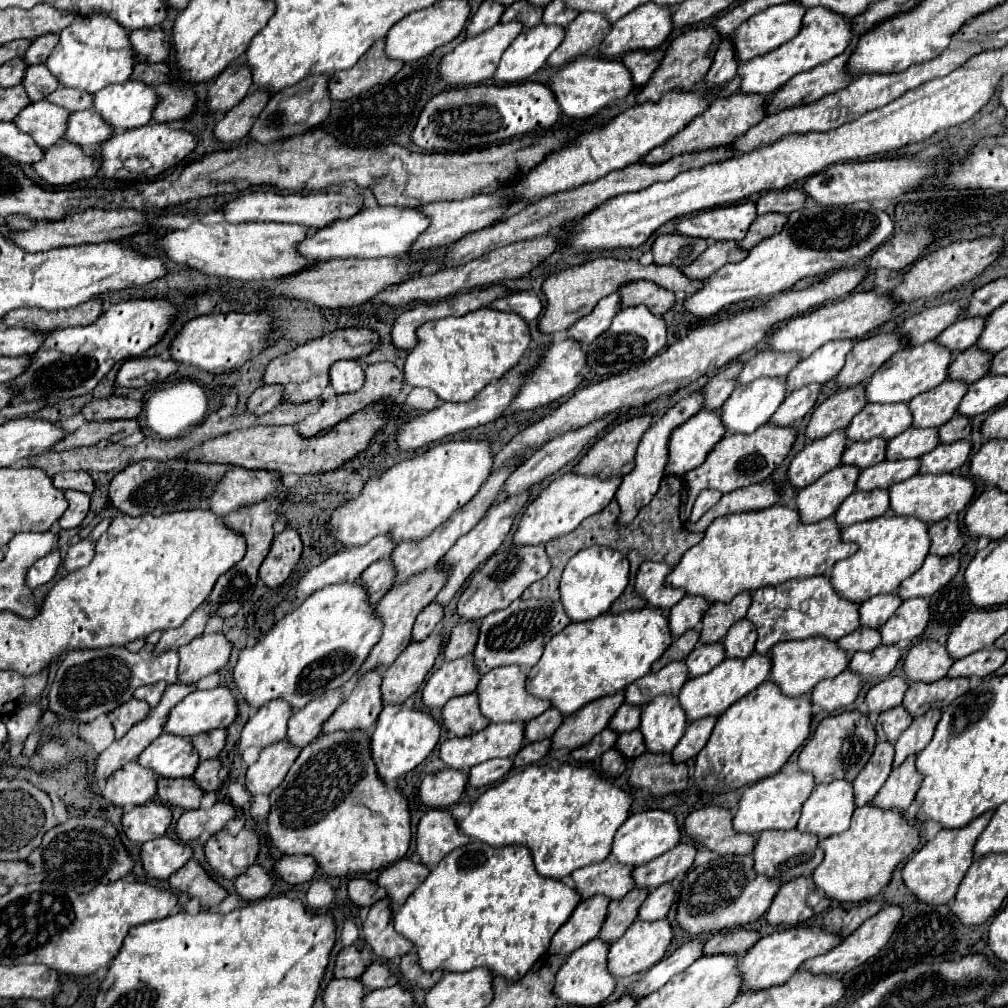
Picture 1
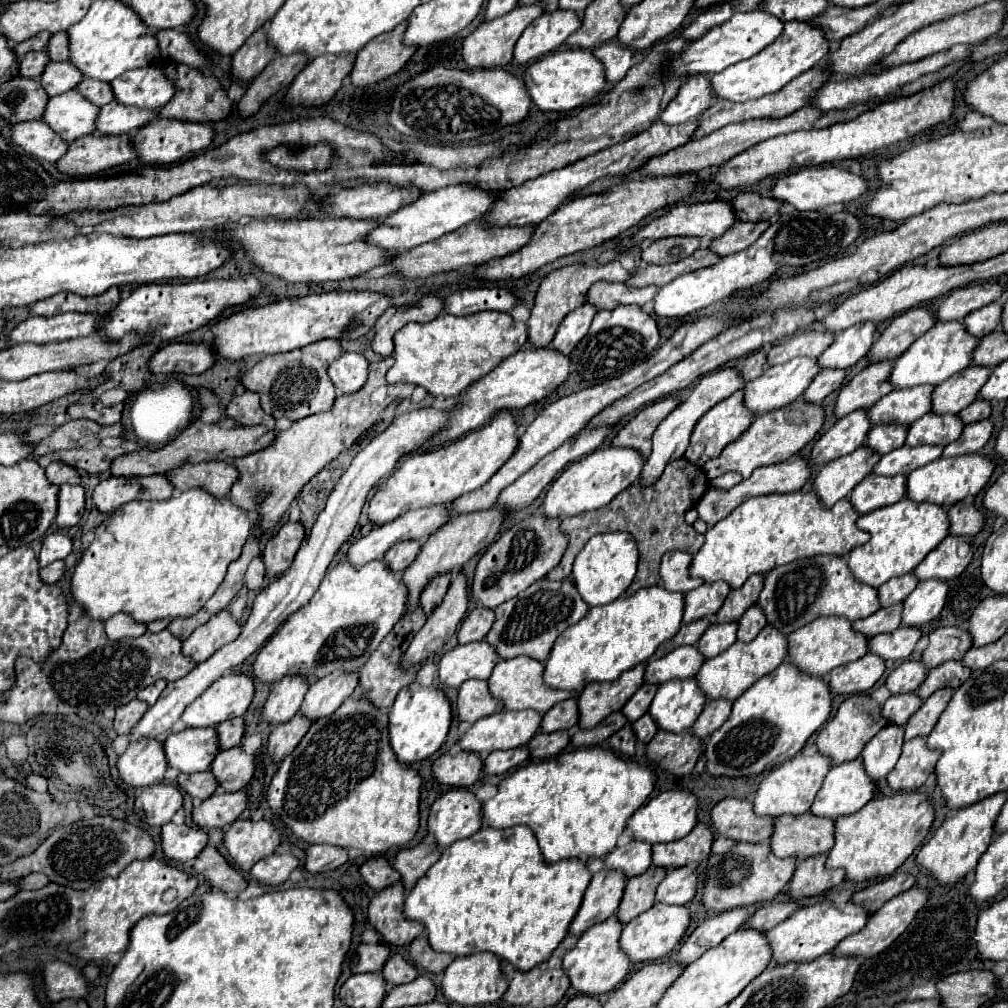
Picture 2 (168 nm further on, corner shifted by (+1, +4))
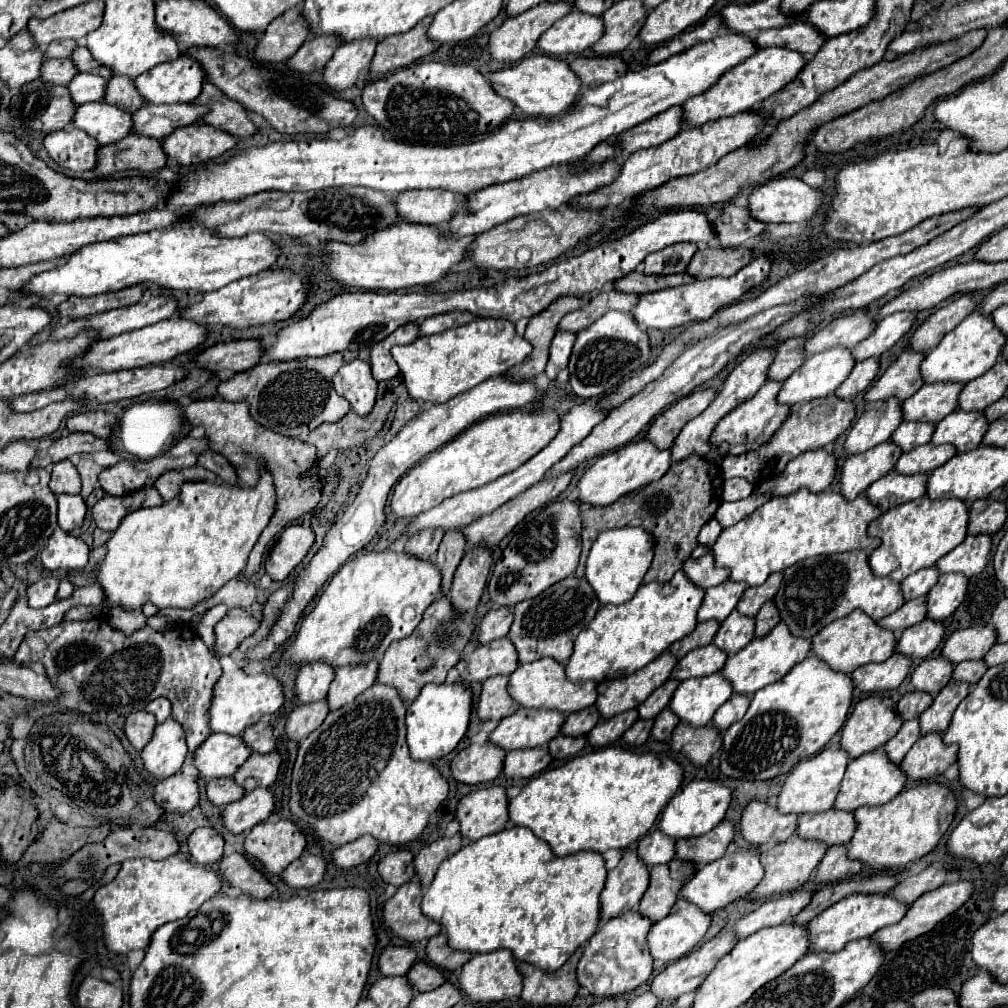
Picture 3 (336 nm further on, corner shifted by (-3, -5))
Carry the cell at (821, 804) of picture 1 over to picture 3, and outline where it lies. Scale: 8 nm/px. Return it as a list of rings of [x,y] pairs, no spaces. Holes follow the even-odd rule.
[[[876,749],[872,753],[864,753],[862,757],[856,757],[848,763],[846,775],[842,779],[840,793],[836,797],[834,809],[842,811],[856,811],[862,805],[882,805],[894,799],[906,785],[906,773],[900,765],[892,765],[888,755],[884,755],[884,749]]]

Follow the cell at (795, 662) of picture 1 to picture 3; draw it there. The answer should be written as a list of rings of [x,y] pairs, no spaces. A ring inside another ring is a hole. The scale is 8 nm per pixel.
[[[854,611],[840,621],[832,621],[812,639],[812,655],[826,661],[832,669],[842,673],[852,673],[860,665],[880,663],[894,655],[896,651],[896,635],[890,629],[880,627],[876,621],[870,621],[864,611]]]

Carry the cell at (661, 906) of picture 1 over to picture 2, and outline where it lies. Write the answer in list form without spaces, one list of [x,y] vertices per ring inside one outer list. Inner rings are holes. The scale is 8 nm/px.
[[[688,868],[668,870],[666,878],[656,888],[656,902],[688,904],[696,894],[696,872]]]

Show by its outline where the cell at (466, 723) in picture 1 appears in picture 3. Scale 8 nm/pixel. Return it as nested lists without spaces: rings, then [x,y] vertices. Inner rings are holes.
[[[496,675],[484,681],[480,703],[478,703],[478,717],[486,719],[504,719],[506,715],[520,709],[520,705],[508,693],[508,677]]]

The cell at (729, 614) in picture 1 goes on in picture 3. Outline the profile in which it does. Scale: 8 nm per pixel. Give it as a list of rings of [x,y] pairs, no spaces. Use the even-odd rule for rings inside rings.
[[[772,573],[764,585],[748,587],[748,589],[744,591],[742,599],[738,601],[738,607],[736,607],[736,609],[738,609],[740,613],[748,615],[748,617],[754,617],[754,615],[760,611],[760,607],[778,593],[780,583],[782,583],[782,573]]]

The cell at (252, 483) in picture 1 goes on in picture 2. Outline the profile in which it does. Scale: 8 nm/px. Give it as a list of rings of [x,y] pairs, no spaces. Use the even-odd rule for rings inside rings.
[[[200,462],[194,466],[186,464],[184,468],[176,468],[176,472],[168,472],[170,482],[180,492],[190,488],[204,488],[214,498],[228,496],[238,476],[238,468],[232,462]]]

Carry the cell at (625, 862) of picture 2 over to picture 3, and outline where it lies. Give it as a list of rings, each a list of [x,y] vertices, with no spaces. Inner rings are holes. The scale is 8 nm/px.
[[[656,827],[654,831],[650,831],[650,835],[644,835],[640,839],[638,855],[646,865],[668,863],[676,855],[676,841]]]

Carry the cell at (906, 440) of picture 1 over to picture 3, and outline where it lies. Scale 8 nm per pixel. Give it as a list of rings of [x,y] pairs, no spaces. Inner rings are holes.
[[[956,409],[940,423],[936,423],[936,431],[930,443],[942,445],[950,443],[960,453],[970,451],[982,443],[984,433],[988,431],[988,419],[984,411],[960,411]]]

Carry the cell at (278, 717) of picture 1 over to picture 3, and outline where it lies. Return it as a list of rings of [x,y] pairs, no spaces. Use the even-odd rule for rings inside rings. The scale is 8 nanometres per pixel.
[[[324,659],[304,663],[296,677],[296,699],[300,703],[324,699],[334,675],[336,669]]]

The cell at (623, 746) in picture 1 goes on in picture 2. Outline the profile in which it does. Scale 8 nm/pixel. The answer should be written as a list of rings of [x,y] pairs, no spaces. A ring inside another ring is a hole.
[[[644,714],[642,718],[638,718],[636,722],[632,722],[632,730],[634,730],[634,734],[636,734],[636,738],[640,740],[640,742],[648,742],[650,740],[650,734],[654,736],[656,734],[656,730],[658,730],[658,726],[654,724],[654,720],[650,718],[650,714]]]

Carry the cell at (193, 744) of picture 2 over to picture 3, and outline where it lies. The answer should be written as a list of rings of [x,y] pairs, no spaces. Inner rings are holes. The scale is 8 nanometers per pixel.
[[[212,733],[200,749],[196,749],[194,765],[204,779],[232,777],[244,761],[252,755],[252,749],[238,735]]]

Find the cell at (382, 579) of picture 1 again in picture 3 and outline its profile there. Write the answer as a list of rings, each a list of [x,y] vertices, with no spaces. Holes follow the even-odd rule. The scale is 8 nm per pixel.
[[[422,529],[418,533],[414,533],[412,537],[408,537],[406,541],[406,551],[418,557],[432,557],[438,551],[438,545],[442,541],[444,531],[442,529]]]

